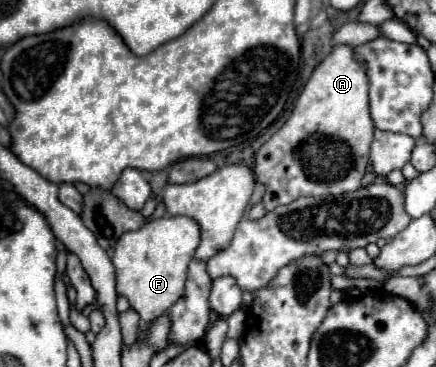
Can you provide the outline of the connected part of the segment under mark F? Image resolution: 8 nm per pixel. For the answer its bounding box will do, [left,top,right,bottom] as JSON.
[112,217,200,323]

